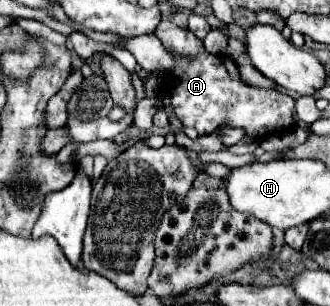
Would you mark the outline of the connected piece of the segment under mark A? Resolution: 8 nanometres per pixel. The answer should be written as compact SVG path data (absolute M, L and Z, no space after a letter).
M161 20L155 30L157 38L175 58L175 70L170 72L171 106L175 116L187 128L195 128L199 134L215 132L223 122L231 126L239 126L247 130L247 136L263 140L265 136L287 130L293 124L293 98L281 94L277 90L251 88L241 82L237 64L229 56L215 56L209 52L195 54L193 62L189 63L185 56L188 50L205 50L203 42L189 30L175 26L171 20Z

